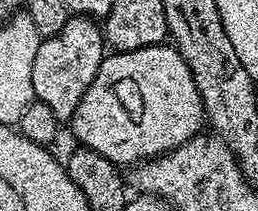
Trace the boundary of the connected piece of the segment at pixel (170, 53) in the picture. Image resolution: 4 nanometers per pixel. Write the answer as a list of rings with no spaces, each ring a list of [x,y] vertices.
[[[163,42],[140,50],[107,55],[100,70],[96,70],[96,78],[92,78],[92,86],[84,90],[80,106],[76,106],[72,127],[81,147],[96,150],[96,154],[104,154],[104,158],[119,166],[137,166],[143,160],[152,160],[155,156],[176,150],[176,146],[199,135],[203,131],[205,118],[200,90],[196,90],[196,82],[192,82],[188,62],[184,62],[177,48]]]

